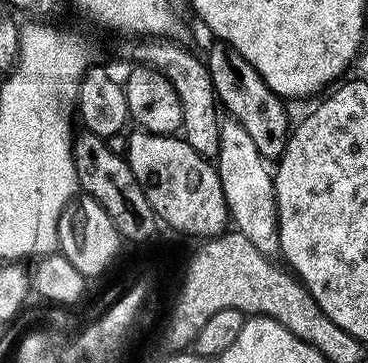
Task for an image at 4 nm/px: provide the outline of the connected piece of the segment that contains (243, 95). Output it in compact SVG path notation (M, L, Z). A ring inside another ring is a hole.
M213 43L209 49L209 57L207 56L207 64L220 108L232 120L238 121L247 131L247 135L251 135L251 139L255 139L255 147L262 157L280 158L286 138L291 132L291 120L289 121L288 115L285 114L286 102L273 93L271 87L267 87L253 64L243 59L243 55L239 55L239 51L235 51L230 45Z

